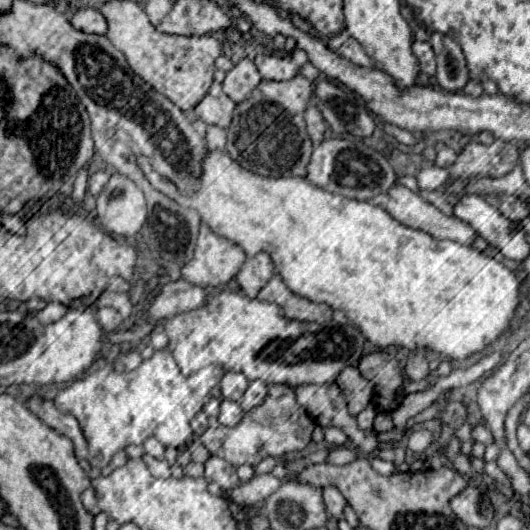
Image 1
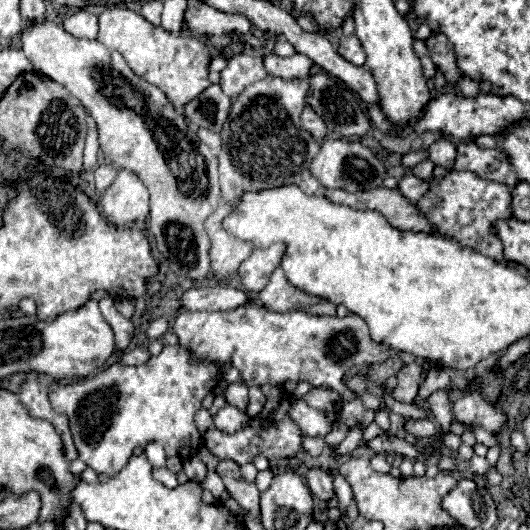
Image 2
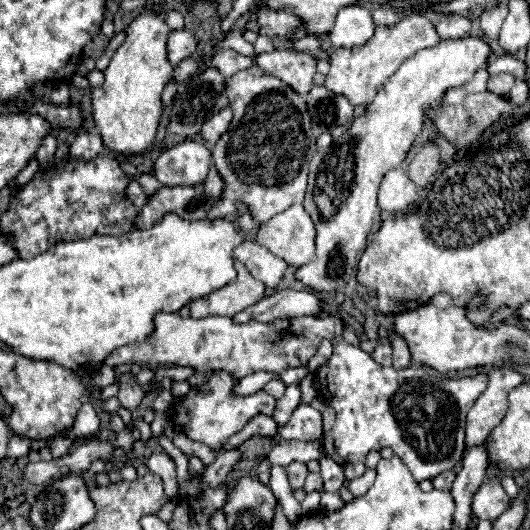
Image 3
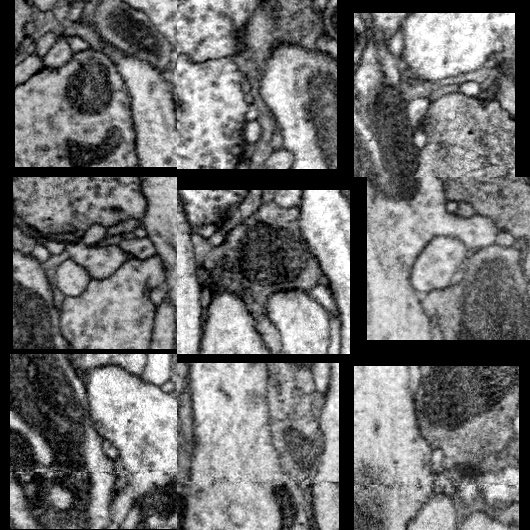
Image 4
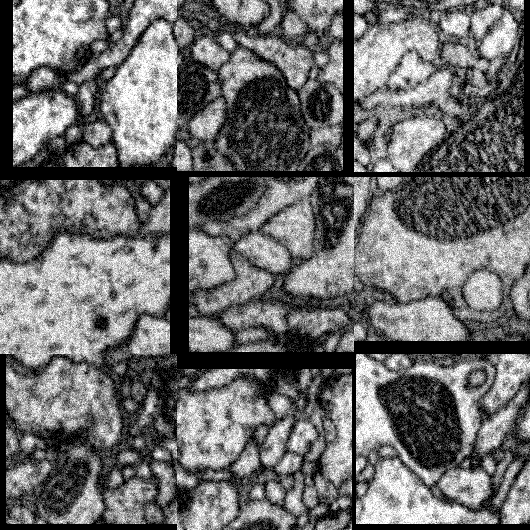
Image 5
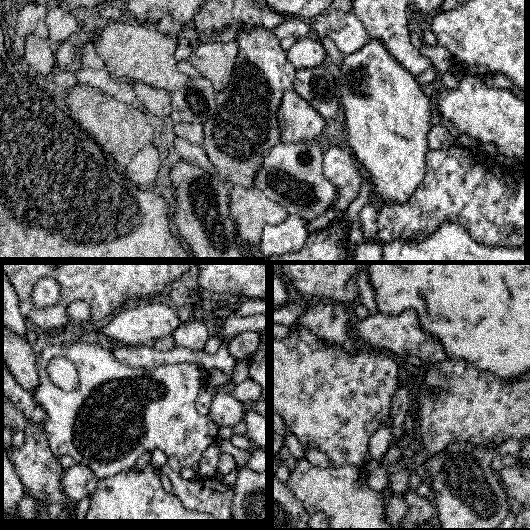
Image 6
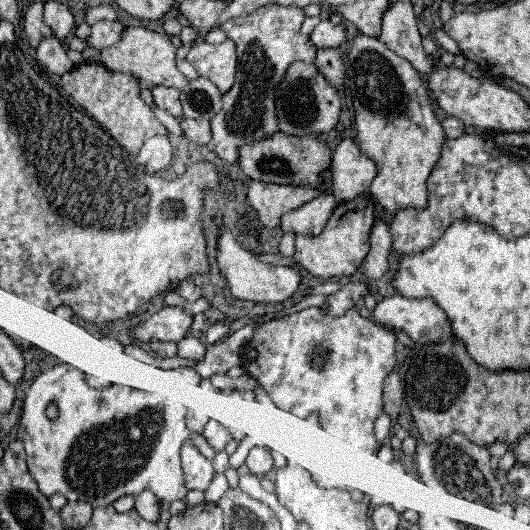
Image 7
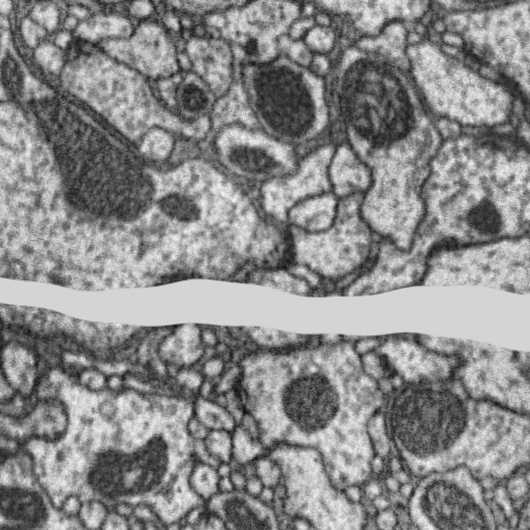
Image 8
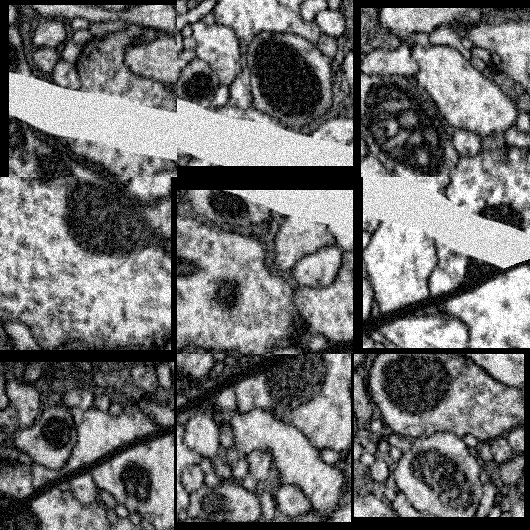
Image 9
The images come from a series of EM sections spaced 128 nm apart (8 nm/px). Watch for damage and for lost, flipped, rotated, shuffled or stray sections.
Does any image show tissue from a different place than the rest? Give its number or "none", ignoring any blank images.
4

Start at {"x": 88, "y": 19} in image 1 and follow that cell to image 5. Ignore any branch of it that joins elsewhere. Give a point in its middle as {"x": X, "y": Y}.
{"x": 456, "y": 24}

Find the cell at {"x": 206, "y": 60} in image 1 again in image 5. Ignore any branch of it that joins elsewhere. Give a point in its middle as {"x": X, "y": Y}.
{"x": 364, "y": 66}

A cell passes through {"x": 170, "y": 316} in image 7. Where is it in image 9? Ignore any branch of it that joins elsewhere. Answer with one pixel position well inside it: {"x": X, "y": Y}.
{"x": 192, "y": 354}

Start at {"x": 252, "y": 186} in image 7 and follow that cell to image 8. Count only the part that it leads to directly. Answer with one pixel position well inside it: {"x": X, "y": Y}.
{"x": 277, "y": 196}

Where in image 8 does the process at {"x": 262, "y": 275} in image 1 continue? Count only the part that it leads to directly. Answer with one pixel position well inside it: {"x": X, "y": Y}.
{"x": 316, "y": 214}

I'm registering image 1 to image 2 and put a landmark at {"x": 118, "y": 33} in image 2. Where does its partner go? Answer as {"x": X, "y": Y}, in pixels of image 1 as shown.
{"x": 118, "y": 33}

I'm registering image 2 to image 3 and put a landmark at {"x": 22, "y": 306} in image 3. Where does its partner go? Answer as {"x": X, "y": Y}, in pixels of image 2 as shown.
{"x": 507, "y": 306}

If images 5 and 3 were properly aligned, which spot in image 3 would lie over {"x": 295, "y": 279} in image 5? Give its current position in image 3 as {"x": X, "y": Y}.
{"x": 284, "y": 281}

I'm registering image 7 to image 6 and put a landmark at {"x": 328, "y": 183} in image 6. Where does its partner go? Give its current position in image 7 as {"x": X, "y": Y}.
{"x": 339, "y": 177}

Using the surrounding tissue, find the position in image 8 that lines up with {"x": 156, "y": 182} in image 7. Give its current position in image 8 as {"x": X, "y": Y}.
{"x": 150, "y": 180}

